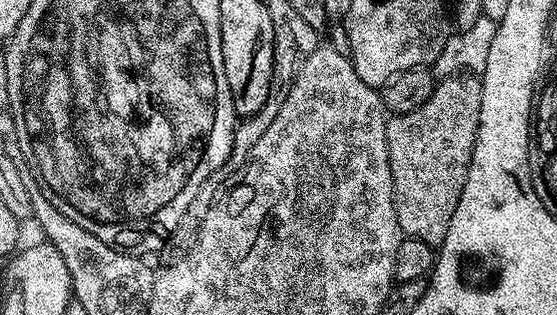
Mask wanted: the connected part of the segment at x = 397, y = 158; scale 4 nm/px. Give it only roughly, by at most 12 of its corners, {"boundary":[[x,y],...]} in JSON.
{"boundary":[[483,81],[436,83],[388,119],[404,237],[443,243],[481,122]]}

